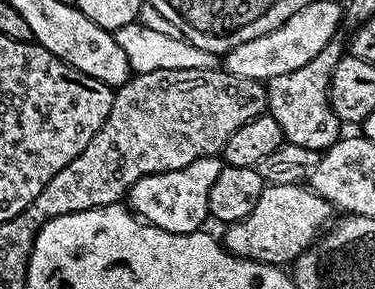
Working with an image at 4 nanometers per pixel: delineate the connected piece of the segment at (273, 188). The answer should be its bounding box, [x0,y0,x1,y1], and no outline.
[222,183,333,267]

